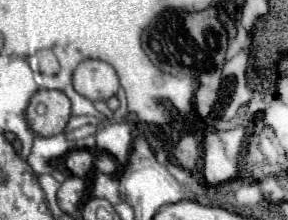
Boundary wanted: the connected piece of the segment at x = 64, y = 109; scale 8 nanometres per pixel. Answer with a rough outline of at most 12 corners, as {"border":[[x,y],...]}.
{"border":[[37,91],[25,111],[33,133],[63,133],[71,103],[61,91]]}

